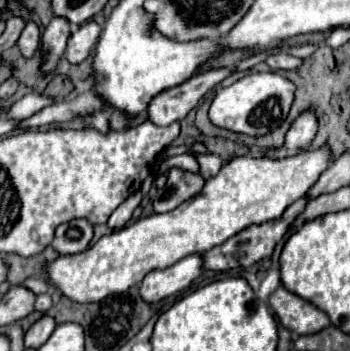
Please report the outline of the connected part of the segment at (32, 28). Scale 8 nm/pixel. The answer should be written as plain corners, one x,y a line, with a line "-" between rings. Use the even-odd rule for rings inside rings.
30,21
30,23
24,27
24,31
22,31
20,39
18,39
20,53
22,53
26,59
30,59
30,57
34,57
38,45
40,45
40,31
38,31
38,25

